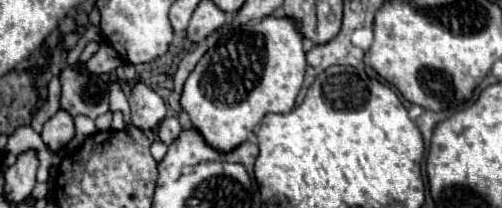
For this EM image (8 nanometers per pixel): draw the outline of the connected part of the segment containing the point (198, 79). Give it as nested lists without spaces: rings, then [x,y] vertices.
[[[261,18],[241,24],[209,48],[189,74],[181,108],[203,140],[217,152],[231,152],[261,124],[269,112],[287,114],[295,106],[305,76],[303,36],[291,18]]]

